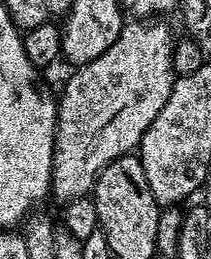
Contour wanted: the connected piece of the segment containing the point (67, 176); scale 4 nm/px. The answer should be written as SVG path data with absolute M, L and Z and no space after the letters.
M127 20L124 21L121 28L121 36L117 36L117 40L113 40L113 45L105 48L105 52L101 52L101 56L97 56L97 60L93 60L89 64L78 67L74 71L75 75L68 80L63 86L63 95L60 93L57 98L59 115L55 121L55 151L53 152L53 168L51 169L51 194L59 197L63 204L75 204L92 193L95 189L95 181L100 172L107 167L113 160L117 160L123 154L132 153L138 147L140 140L145 136L145 132L149 128L149 124L153 124L153 120L157 120L157 112L161 112L161 108L165 108L165 100L169 100L169 92L173 88L176 80L175 59L173 57L173 41L171 42L171 30L163 23L163 20Z

